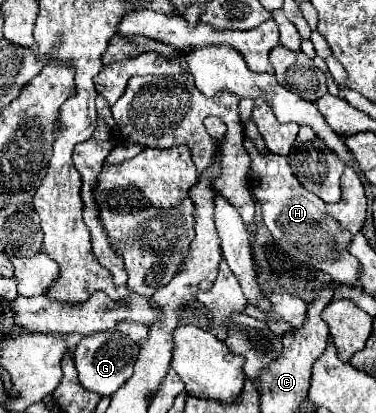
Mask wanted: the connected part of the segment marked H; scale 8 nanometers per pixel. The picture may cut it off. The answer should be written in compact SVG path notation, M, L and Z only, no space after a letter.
M249 139L245 147L251 155L251 193L261 203L263 219L275 241L295 259L319 267L319 271L329 273L335 281L345 285L355 285L359 279L359 261L347 251L351 233L347 233L335 219L325 213L325 203L307 191L291 173L287 157L283 155L259 155Z

